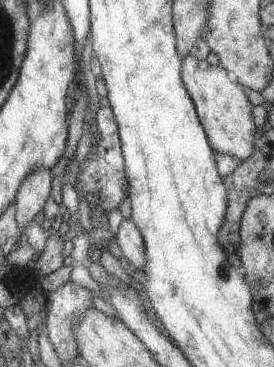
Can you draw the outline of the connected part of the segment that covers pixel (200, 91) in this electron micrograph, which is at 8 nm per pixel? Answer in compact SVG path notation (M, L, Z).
M191 56L182 59L180 77L212 151L230 155L238 161L246 159L254 149L255 126L252 121L253 105L244 95L241 84L219 65L214 67L206 60L198 60Z

